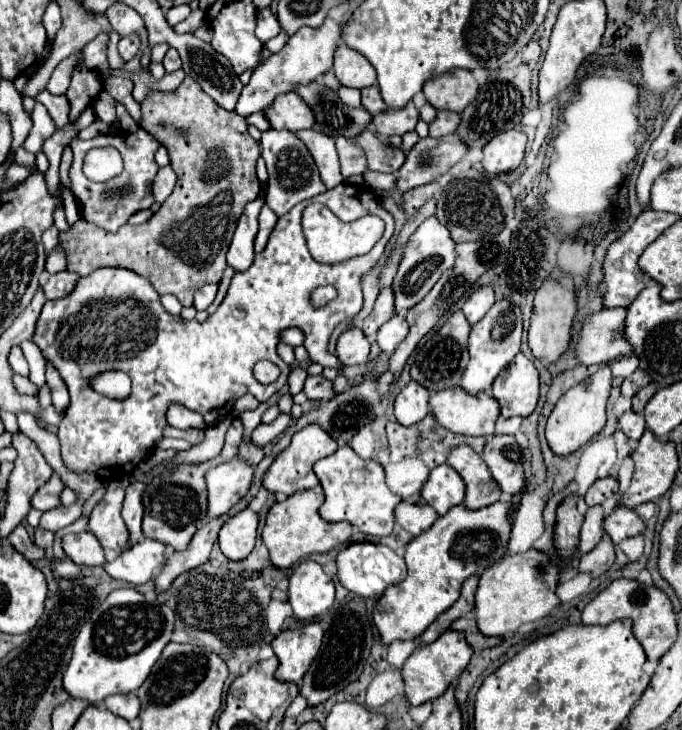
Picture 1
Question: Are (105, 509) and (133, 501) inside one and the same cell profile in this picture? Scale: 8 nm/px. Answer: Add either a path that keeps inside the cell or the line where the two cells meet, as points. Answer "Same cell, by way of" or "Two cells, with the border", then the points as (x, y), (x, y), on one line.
Two cells, with the border (128, 547), (129, 532), (128, 527), (126, 526), (124, 519), (122, 518), (121, 509), (125, 498), (125, 489), (129, 486), (129, 483)

